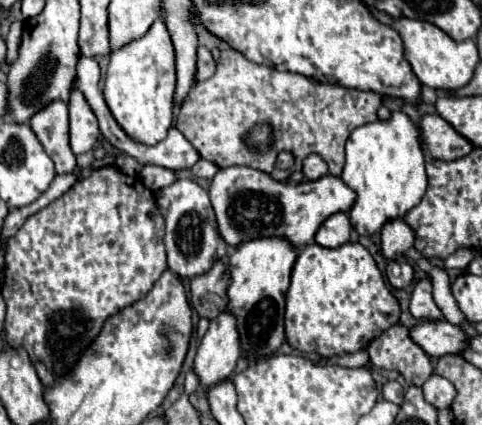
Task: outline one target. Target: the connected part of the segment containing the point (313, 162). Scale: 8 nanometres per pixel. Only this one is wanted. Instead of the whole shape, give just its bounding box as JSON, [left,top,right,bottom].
[303,154,329,180]

